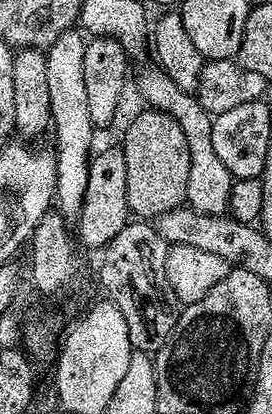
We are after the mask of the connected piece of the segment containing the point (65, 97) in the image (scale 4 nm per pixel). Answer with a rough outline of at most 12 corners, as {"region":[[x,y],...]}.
{"region":[[86,36],[47,51],[55,207],[81,215],[95,125],[83,81]]}

